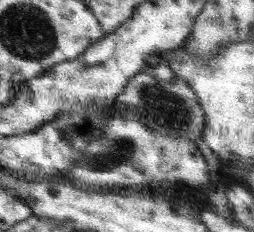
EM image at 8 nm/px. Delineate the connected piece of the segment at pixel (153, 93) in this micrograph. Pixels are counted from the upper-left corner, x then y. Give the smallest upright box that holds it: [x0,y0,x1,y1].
[116,70,206,142]

